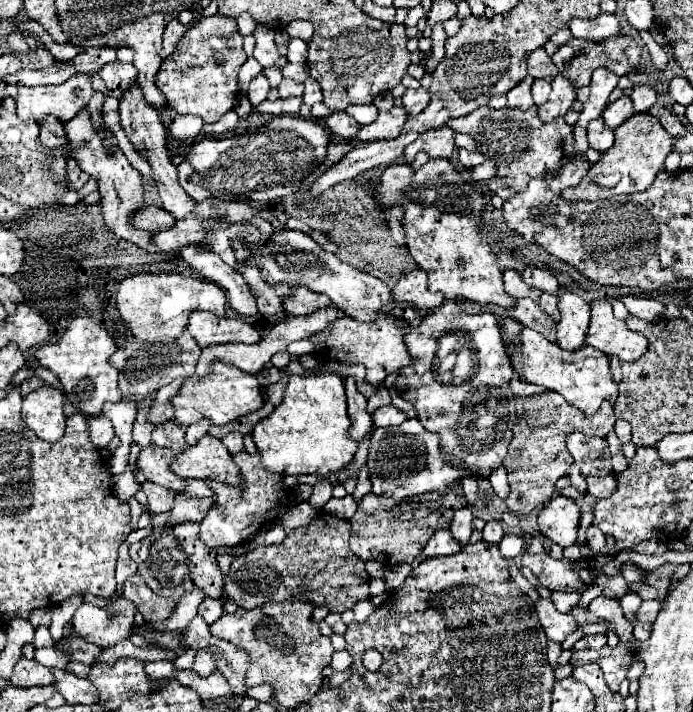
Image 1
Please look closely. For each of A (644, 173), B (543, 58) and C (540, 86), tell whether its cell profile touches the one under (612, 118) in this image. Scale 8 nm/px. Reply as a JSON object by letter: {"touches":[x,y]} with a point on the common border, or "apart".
{"A":{"touches":[623,121]},"B":"apart","C":"apart"}

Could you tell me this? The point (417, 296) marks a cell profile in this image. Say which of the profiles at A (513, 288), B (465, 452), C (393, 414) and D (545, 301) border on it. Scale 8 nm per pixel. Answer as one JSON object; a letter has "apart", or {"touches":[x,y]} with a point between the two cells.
{"A":"apart","B":{"touches":[437,307]},"C":"apart","D":"apart"}

